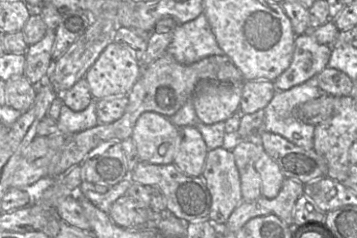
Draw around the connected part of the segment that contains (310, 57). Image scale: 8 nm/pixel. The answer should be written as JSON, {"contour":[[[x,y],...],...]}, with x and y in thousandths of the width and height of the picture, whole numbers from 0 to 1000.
{"contour":[[[854,143],[832,147],[810,282],[765,340],[776,378],[798,382],[882,328],[919,282],[927,214],[927,189],[899,185]]]}

